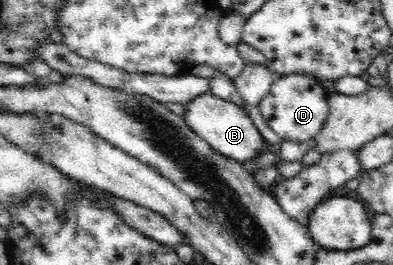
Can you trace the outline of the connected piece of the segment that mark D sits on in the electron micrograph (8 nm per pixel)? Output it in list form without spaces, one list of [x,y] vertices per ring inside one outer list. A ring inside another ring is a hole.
[[[290,73],[274,76],[268,92],[255,105],[258,106],[260,116],[264,118],[268,128],[271,128],[283,142],[296,141],[311,146],[328,120],[328,98],[328,90],[311,74]]]

